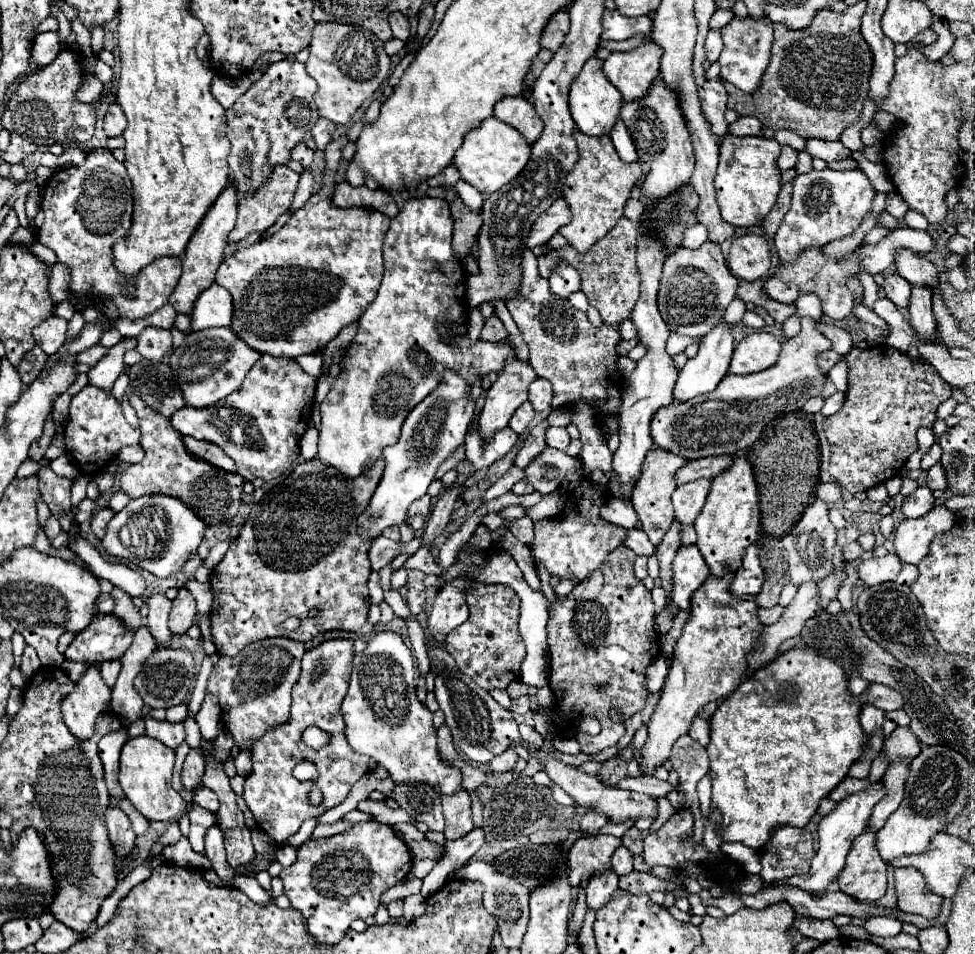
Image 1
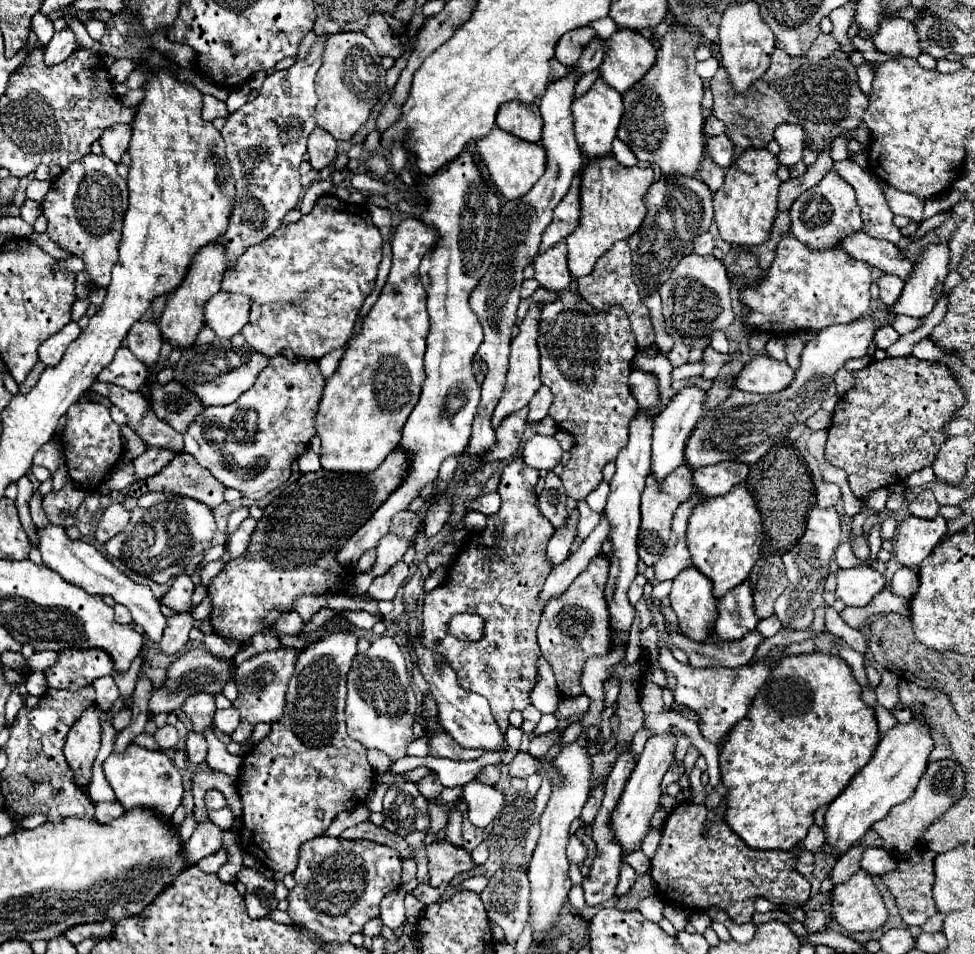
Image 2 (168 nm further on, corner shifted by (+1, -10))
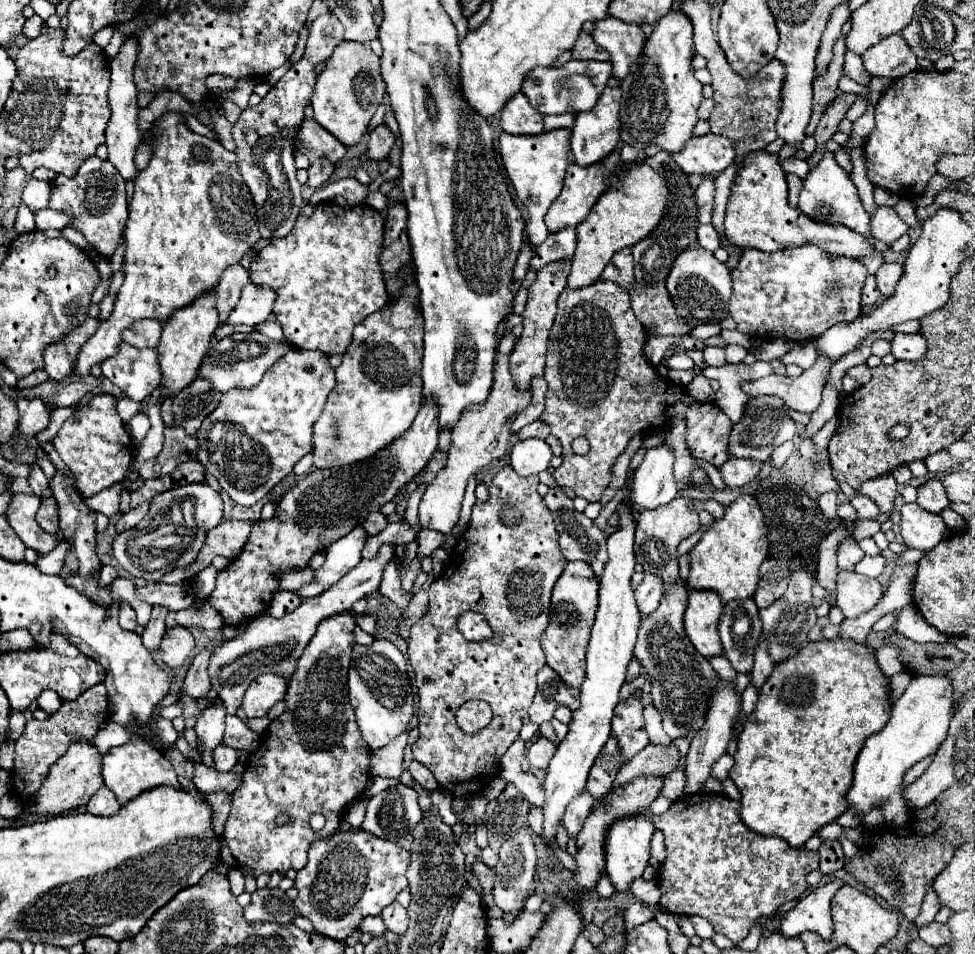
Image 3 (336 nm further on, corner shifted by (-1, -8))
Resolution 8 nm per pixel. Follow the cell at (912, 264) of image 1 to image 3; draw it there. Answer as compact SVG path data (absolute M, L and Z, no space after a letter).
M767 150L747 154L739 166L739 174L731 186L731 196L725 210L725 236L741 250L757 248L763 252L777 252L791 246L815 244L829 254L847 258L867 258L877 252L863 234L857 234L841 224L827 226L811 222L811 218L807 218L799 208L791 208L787 204L785 172L777 160L777 154L769 154Z

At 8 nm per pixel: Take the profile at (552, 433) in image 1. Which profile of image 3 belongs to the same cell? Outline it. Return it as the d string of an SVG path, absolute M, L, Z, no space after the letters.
M541 438L519 440L511 450L511 466L519 476L531 476L547 470L551 458L551 446Z

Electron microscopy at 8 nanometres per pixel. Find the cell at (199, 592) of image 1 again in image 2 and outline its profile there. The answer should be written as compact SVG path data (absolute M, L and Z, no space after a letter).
M181 574L173 580L171 588L167 590L167 594L159 600L161 604L177 610L177 612L187 612L191 610L191 594L193 594L193 582L187 574Z

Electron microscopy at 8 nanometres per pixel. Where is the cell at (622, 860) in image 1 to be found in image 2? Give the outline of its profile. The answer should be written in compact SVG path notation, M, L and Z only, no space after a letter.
M621 862L621 872L619 872L619 884L617 884L617 890L615 890L615 894L617 896L623 896L623 894L627 894L629 890L631 890L631 886L635 884L635 880L637 880L637 874L635 874L635 870L627 864L627 862Z

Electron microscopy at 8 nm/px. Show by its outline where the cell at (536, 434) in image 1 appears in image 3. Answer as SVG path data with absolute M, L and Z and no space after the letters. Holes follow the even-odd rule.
M503 466L497 476L493 478L491 486L489 486L489 492L491 492L491 500L489 502L477 502L473 506L473 514L471 514L471 522L469 522L469 528L465 530L465 534L457 540L457 544L453 546L451 554L449 554L449 560L447 560L447 568L443 572L441 578L433 580L433 584L429 586L429 610L427 614L417 620L411 628L411 636L409 636L409 648L407 648L407 654L409 654L409 662L415 670L415 680L417 680L417 692L419 692L419 740L413 744L413 756L415 760L419 760L421 764L425 764L437 778L439 786L449 790L451 794L455 796L469 796L473 792L461 792L461 784L465 784L465 788L469 790L469 786L473 786L475 782L469 782L469 780L477 780L477 784L489 784L495 774L499 772L499 760L501 756L507 752L507 748L519 738L519 730L523 726L523 718L527 716L527 710L537 694L537 672L545 666L545 654L541 650L541 644L539 644L539 638L543 634L543 630L547 628L549 624L549 600L551 600L551 590L553 590L553 584L559 580L559 576L563 574L565 566L567 566L567 560L563 558L561 550L559 550L559 534L555 530L555 524L553 524L553 518L551 518L551 512L547 510L545 502L543 502L543 496L539 496L537 492L537 484L539 484L539 476L519 476L511 466ZM467 610L473 610L473 612L481 612L491 630L493 630L493 638L487 640L487 642L467 642L459 630L457 630L457 618L467 612ZM467 700L485 700L491 710L493 710L493 720L487 728L479 730L479 734L473 734L473 736L467 736L459 730L459 726L455 726L455 710L467 702Z

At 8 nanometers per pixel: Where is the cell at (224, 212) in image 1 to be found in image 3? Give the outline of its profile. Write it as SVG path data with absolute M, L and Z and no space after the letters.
M213 290L203 292L191 304L175 310L169 320L163 324L163 334L159 342L159 362L163 370L163 398L169 394L177 394L185 386L189 386L197 378L199 364L209 348L211 334L219 326L219 312L217 312L217 294Z

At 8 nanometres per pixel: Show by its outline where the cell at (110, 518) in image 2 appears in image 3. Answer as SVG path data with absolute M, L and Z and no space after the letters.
M143 502L143 504L139 504L137 508L133 508L131 512L121 514L121 518L119 518L117 524L115 524L117 532L123 532L123 530L129 530L129 528L137 526L137 524L141 522L141 518L147 514L147 506L149 506L149 502Z

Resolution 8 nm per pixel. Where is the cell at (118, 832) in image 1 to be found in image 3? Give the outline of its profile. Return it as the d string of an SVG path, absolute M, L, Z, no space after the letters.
M101 786L95 796L91 798L91 802L87 804L87 812L89 814L95 814L95 816L113 816L121 810L115 794L107 788L107 786Z

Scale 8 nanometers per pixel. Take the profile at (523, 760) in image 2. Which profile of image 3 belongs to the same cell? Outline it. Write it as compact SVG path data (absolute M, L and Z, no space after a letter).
M541 736L541 738L539 738L537 742L533 742L533 744L531 744L531 748L527 750L529 768L547 770L547 762L551 760L551 754L555 754L555 744Z

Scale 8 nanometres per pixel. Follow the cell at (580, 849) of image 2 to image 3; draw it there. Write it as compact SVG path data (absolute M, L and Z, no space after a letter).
M583 792L575 802L571 802L571 806L567 806L567 814L563 816L563 826L567 828L571 838L577 838L577 834L583 830L585 818L589 816L593 802L595 800L587 792Z

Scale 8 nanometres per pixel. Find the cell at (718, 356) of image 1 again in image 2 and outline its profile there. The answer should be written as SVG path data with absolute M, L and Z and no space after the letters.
M685 388L685 390L677 392L677 396L671 400L671 404L667 408L663 408L663 412L653 422L651 474L657 480L657 484L663 484L665 476L669 476L669 472L673 472L677 466L681 466L685 462L685 456L683 456L685 444L687 444L687 438L689 438L695 422L701 416L701 408L703 408L705 400L707 400L707 392L697 390L697 388Z

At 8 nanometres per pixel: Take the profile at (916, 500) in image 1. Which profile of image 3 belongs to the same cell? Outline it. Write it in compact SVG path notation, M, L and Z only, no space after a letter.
M929 480L925 482L923 486L917 488L919 492L919 498L917 498L917 504L927 510L927 512L933 512L933 514L941 514L941 510L945 510L949 506L949 500L947 500L947 494L943 490L943 484L939 480Z

